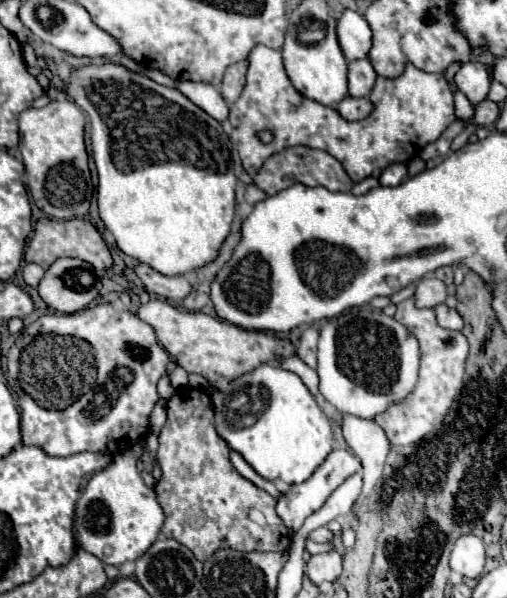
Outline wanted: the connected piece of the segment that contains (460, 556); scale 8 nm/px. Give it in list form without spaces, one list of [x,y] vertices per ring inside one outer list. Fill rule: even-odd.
[[[462,534],[452,548],[450,568],[466,578],[478,578],[486,562],[484,542],[474,534]]]

